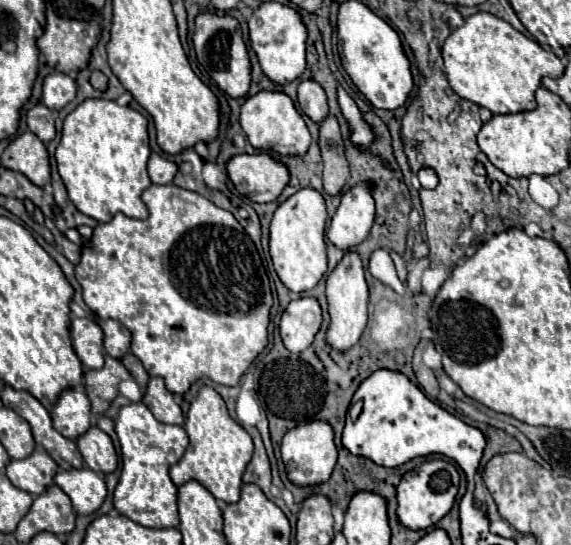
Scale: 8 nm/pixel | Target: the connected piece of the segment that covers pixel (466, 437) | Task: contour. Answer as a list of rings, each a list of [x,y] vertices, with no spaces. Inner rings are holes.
[[[392,370],[374,372],[360,384],[352,404],[354,402],[362,402],[362,412],[356,420],[348,418],[342,432],[342,444],[354,456],[364,456],[386,468],[398,468],[412,458],[438,452],[456,460],[464,470],[468,484],[474,484],[474,474],[478,472],[486,446],[484,434],[428,400],[404,374]]]

